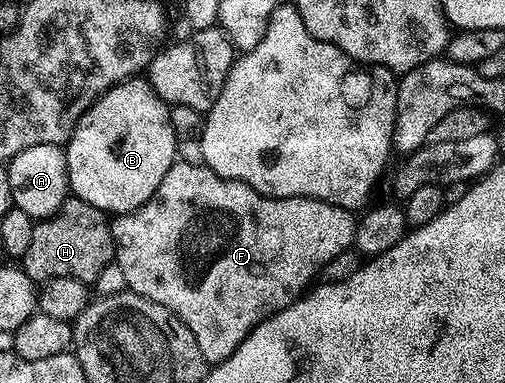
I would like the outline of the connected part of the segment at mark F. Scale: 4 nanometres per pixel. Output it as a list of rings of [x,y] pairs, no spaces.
[[[175,160],[174,165],[168,171],[168,175],[164,175],[164,179],[160,179],[160,187],[156,187],[156,191],[152,195],[152,199],[148,199],[148,203],[136,207],[130,213],[119,213],[110,222],[110,230],[114,236],[114,256],[124,273],[126,289],[138,296],[143,296],[144,299],[152,300],[153,303],[166,307],[168,311],[179,317],[184,326],[192,331],[192,336],[196,339],[197,346],[200,347],[200,352],[206,360],[207,366],[210,367],[219,365],[224,359],[228,359],[228,355],[232,355],[232,351],[236,351],[236,347],[240,347],[240,343],[244,343],[246,336],[260,322],[271,317],[273,313],[280,312],[286,305],[291,305],[292,302],[297,301],[307,286],[315,280],[313,277],[317,273],[318,275],[321,274],[326,265],[335,259],[336,255],[340,255],[341,252],[354,245],[355,228],[355,214],[339,205],[311,197],[266,197],[242,181],[230,181],[227,177],[216,175],[206,168],[205,164],[193,165],[180,160]]]

